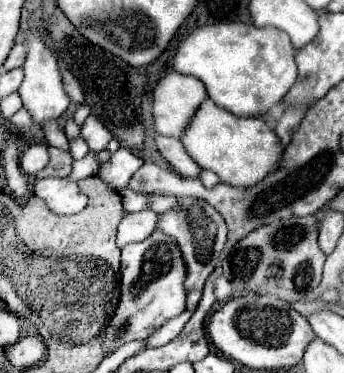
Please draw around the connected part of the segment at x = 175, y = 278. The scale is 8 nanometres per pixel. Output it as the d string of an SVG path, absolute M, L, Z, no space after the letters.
M154 230L140 244L128 244L122 248L120 278L120 302L106 332L102 334L102 350L106 352L106 356L116 352L126 342L146 340L164 322L186 310L186 296L182 284L182 280L186 278L186 266L182 264L182 254L178 252L174 240L170 240L170 236L160 230Z

